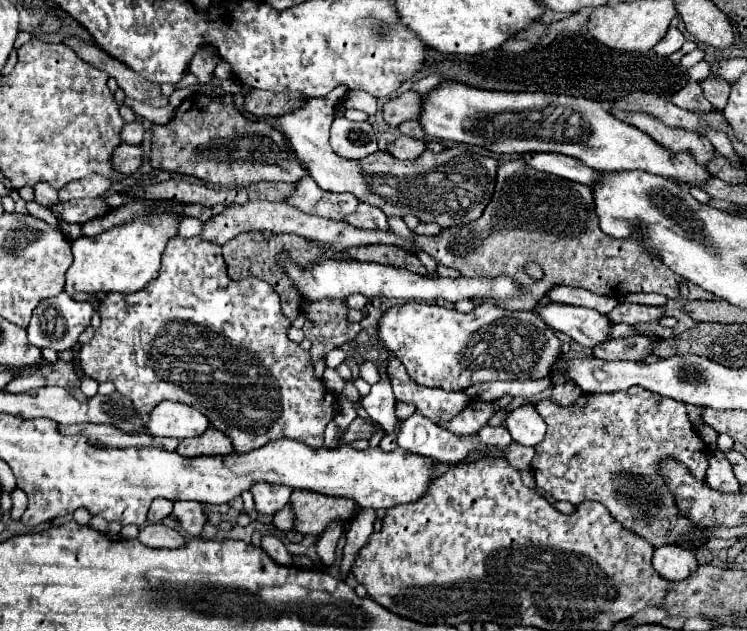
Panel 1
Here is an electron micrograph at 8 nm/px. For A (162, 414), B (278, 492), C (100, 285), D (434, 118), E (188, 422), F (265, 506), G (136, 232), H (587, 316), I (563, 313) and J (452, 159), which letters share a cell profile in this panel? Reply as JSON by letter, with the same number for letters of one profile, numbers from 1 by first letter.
{"A":1,"B":2,"C":3,"D":4,"E":1,"F":2,"G":3,"H":5,"I":5,"J":6}

